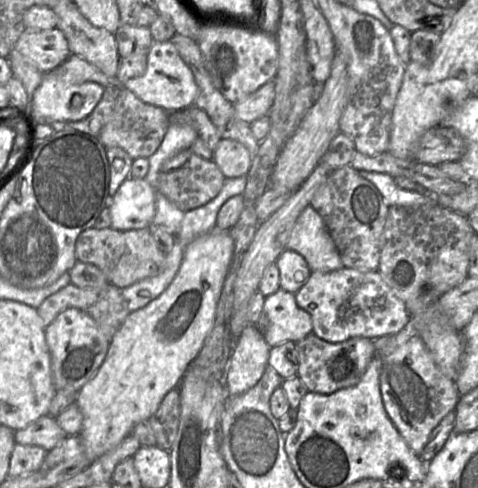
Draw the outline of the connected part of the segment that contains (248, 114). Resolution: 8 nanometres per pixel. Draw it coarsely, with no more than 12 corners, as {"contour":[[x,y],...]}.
{"contour":[[274,80],[233,104],[235,117],[247,123],[268,114]]}

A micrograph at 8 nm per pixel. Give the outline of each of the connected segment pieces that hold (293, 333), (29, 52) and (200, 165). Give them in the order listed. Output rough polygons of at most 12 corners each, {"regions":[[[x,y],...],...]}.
{"regions":[[[295,294],[265,297],[256,326],[270,347],[313,330]],[[57,27],[26,29],[13,49],[42,73],[71,55]],[[191,149],[161,166],[157,190],[186,212],[221,191],[225,176]]]}

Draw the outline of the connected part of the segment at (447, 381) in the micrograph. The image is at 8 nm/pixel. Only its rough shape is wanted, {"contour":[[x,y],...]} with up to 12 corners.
{"contour":[[411,325],[374,340],[384,408],[419,456],[460,394]]}

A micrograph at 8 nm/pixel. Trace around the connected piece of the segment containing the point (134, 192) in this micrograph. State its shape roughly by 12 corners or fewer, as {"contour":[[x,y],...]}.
{"contour":[[126,179],[110,197],[111,228],[150,228],[156,190]]}

